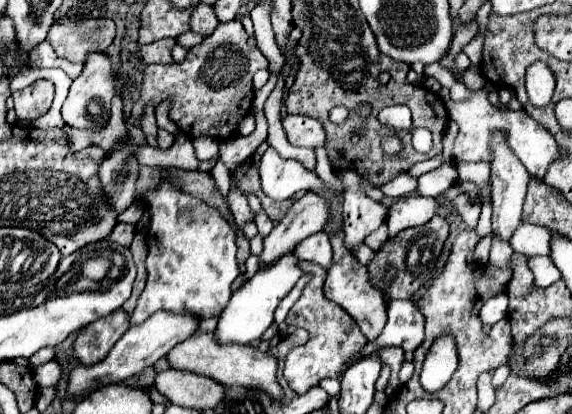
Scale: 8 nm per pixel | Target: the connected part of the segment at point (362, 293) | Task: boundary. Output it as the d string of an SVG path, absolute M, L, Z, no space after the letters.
M337 231L331 237L331 245L333 245L333 265L327 273L327 281L323 285L323 293L329 301L337 303L339 307L343 307L359 325L361 333L367 337L367 341L377 339L383 331L383 325L387 321L387 303L381 295L381 291L377 291L377 287L371 283L369 279L369 271L367 267L363 267L345 247L343 247L343 233Z

